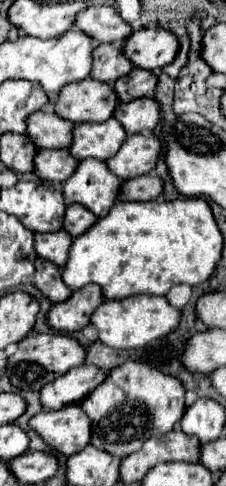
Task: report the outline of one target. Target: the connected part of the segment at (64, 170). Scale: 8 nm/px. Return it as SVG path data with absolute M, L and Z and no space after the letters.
M38 150L36 152L36 176L46 182L60 184L74 174L78 160L68 150Z

